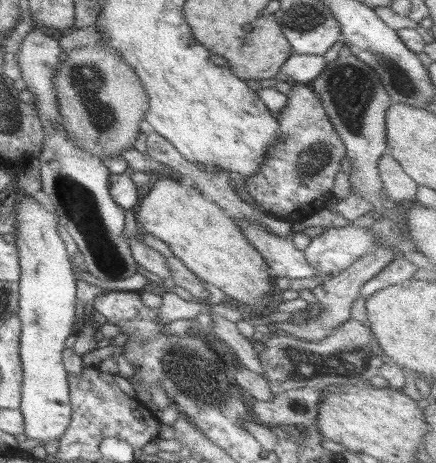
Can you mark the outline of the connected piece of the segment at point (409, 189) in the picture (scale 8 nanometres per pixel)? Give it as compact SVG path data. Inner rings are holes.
M384 152L380 157L378 170L384 186L383 193L392 203L402 204L416 199L418 184L406 175L390 152Z

